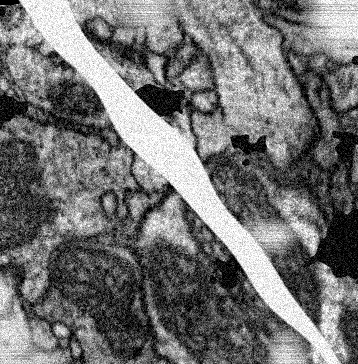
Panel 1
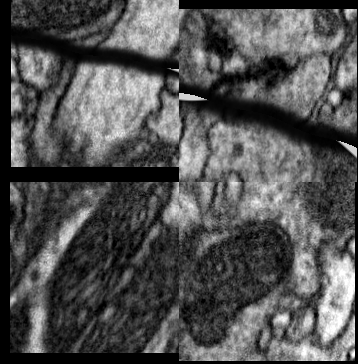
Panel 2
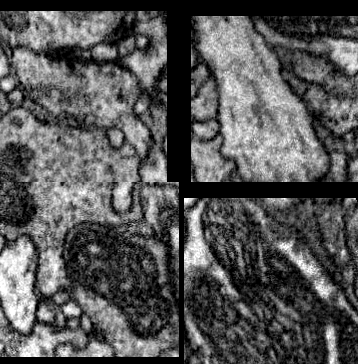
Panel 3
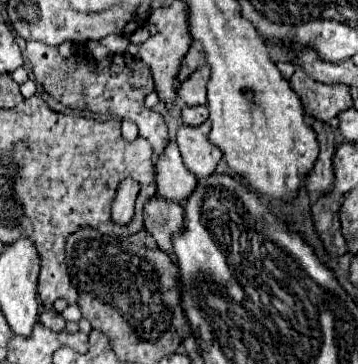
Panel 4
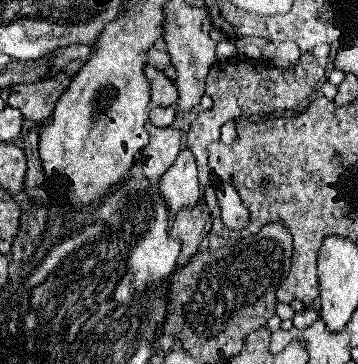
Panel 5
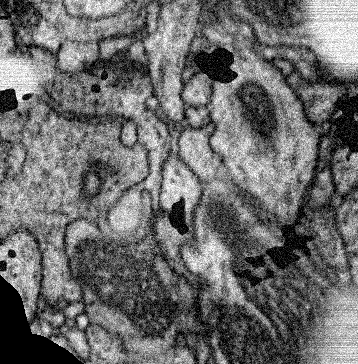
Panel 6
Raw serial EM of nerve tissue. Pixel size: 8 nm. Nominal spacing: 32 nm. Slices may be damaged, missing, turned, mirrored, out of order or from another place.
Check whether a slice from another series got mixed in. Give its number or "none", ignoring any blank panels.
none

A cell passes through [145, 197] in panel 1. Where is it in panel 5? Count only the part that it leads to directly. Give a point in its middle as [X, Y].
[189, 226]

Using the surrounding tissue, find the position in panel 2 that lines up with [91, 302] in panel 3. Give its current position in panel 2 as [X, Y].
[261, 308]

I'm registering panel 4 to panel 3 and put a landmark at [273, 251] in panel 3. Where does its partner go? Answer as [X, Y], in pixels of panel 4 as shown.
[268, 235]

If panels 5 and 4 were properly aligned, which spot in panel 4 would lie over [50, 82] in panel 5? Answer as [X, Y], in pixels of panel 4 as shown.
[307, 82]

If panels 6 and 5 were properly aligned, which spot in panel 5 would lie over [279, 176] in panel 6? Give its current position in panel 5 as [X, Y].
[78, 176]

